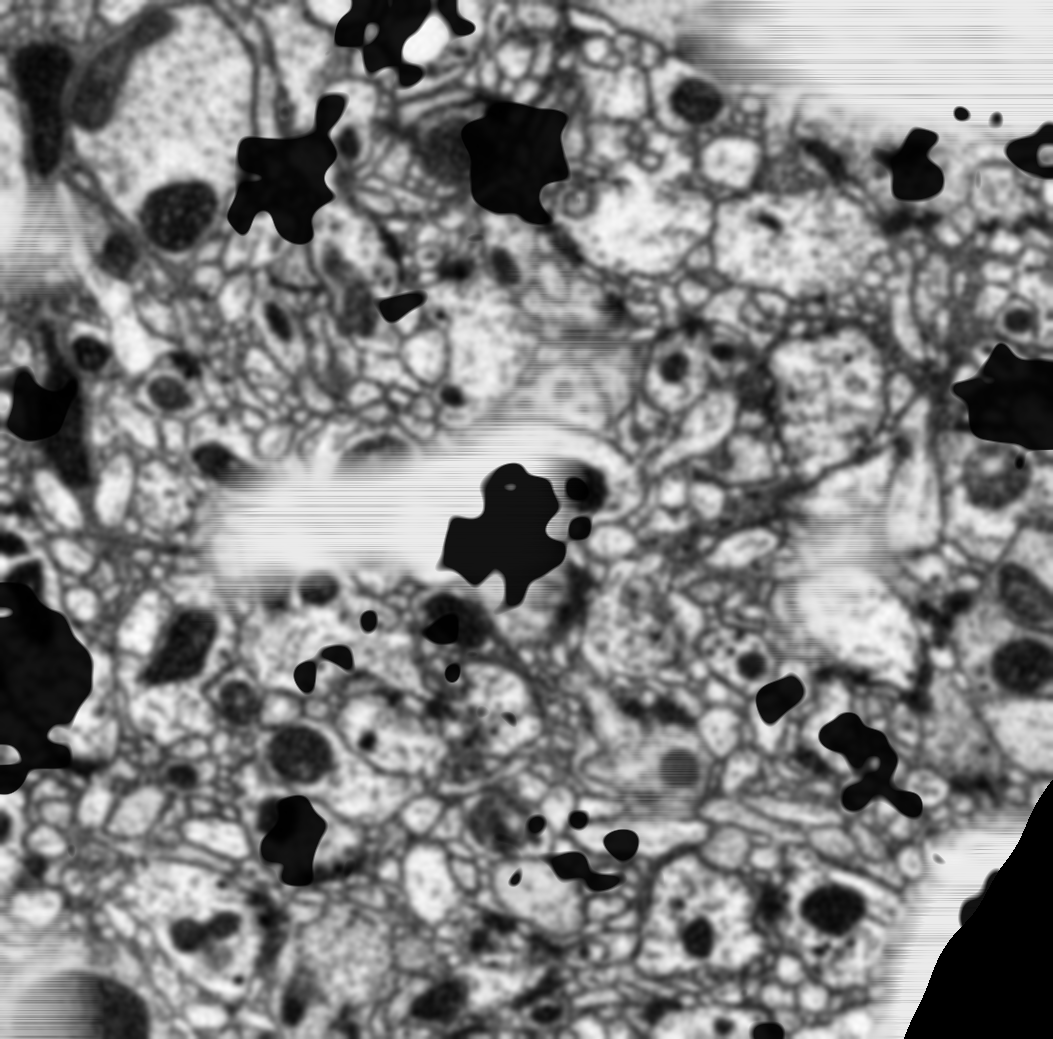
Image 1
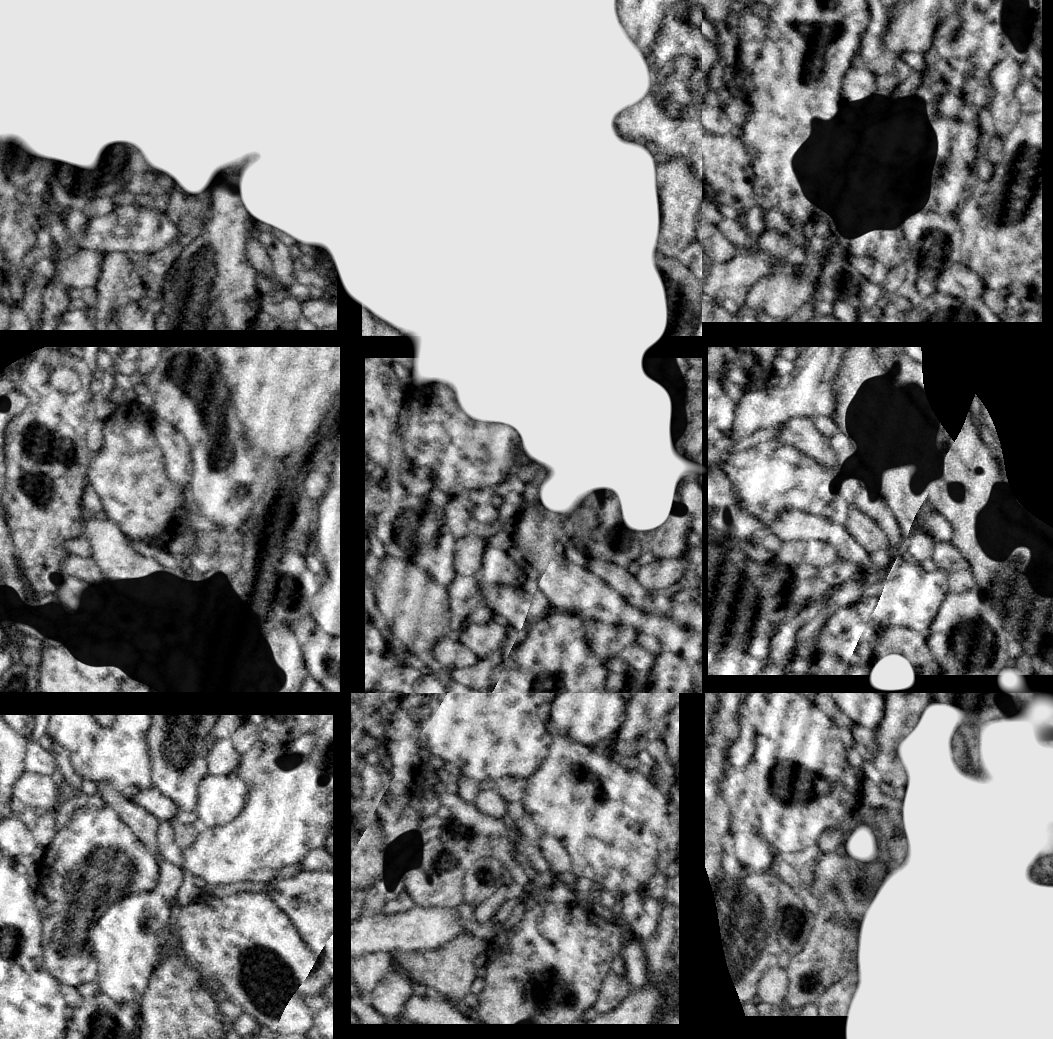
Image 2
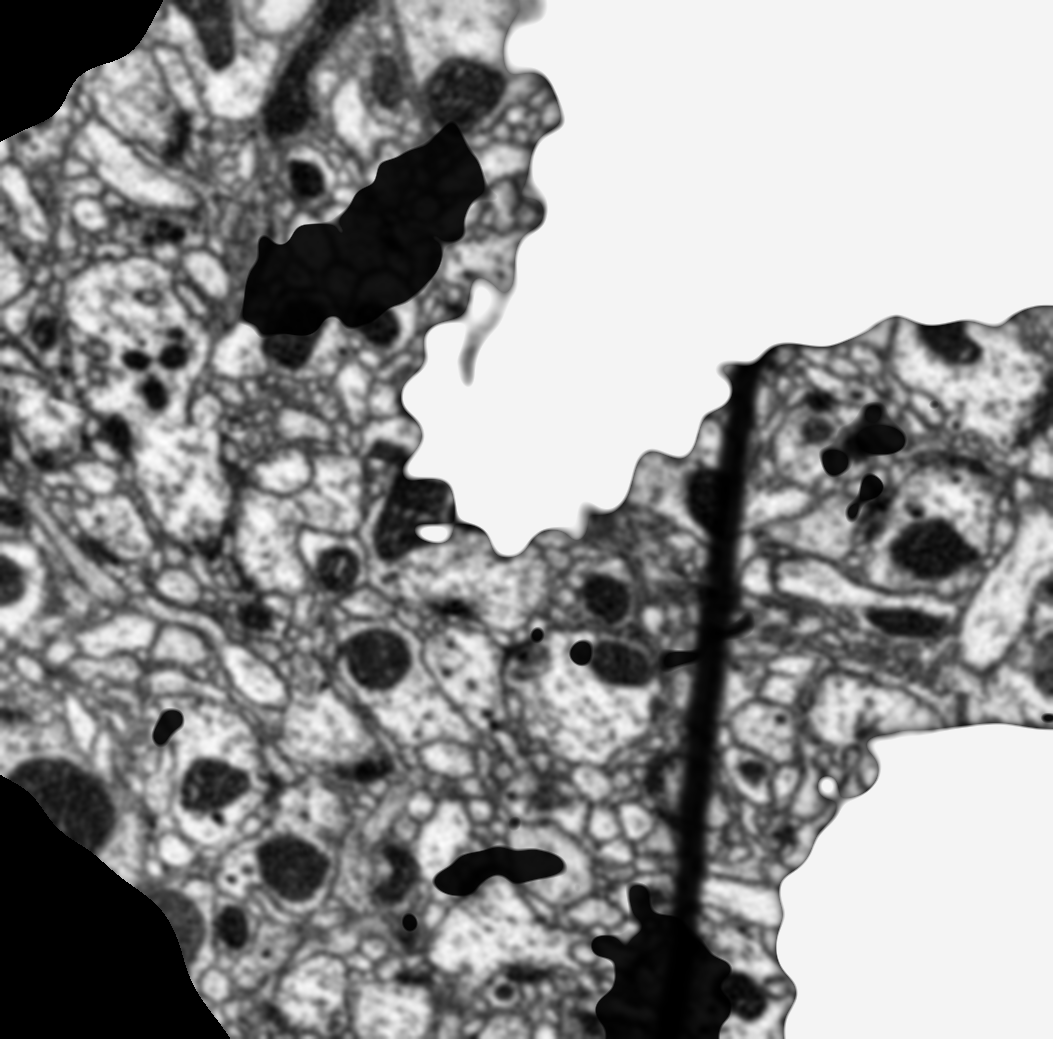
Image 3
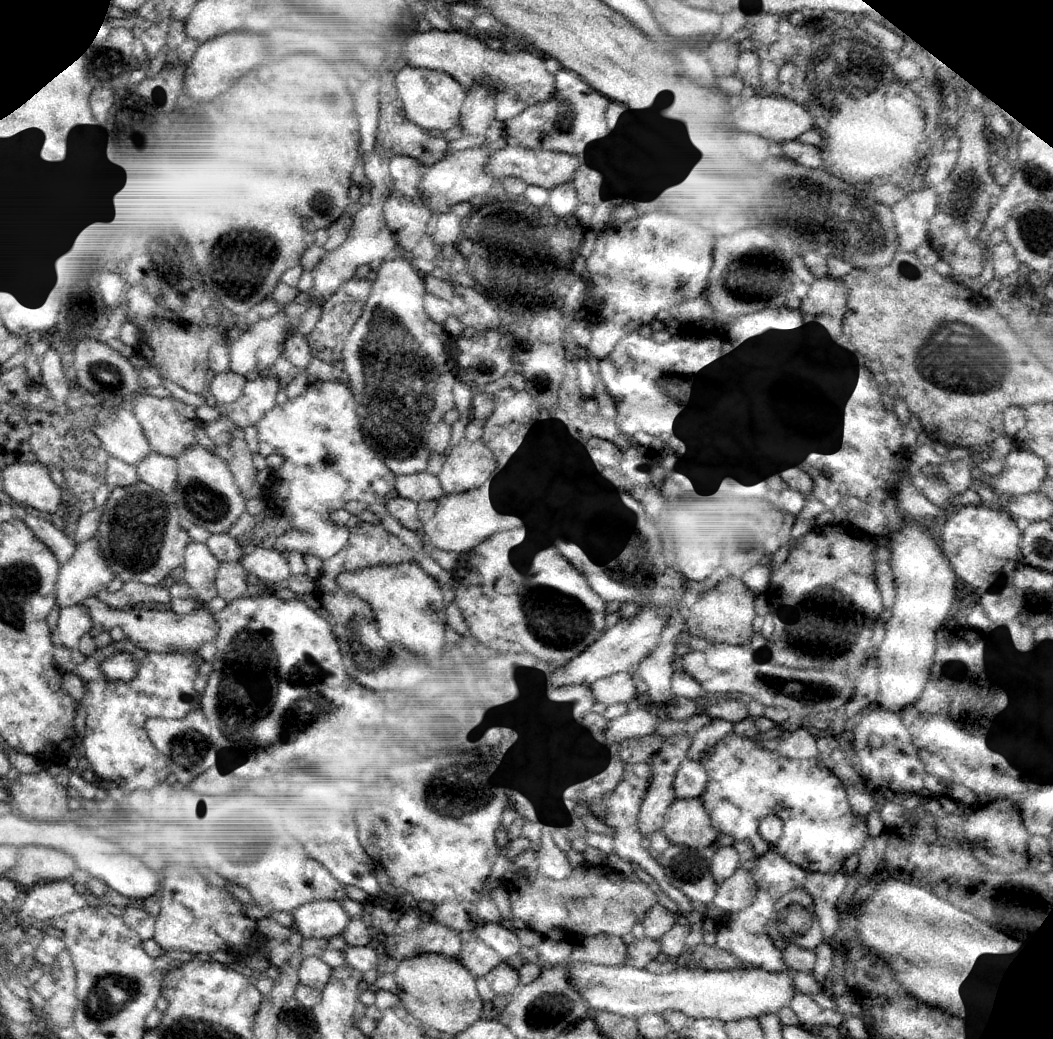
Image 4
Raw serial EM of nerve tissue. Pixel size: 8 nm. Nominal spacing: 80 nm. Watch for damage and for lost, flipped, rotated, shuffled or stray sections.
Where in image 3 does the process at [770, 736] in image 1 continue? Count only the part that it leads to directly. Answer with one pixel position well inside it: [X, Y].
[786, 783]

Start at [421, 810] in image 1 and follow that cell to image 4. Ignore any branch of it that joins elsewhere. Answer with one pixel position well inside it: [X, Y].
[320, 920]

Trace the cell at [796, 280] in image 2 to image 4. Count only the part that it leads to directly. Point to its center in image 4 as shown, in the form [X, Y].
[35, 864]

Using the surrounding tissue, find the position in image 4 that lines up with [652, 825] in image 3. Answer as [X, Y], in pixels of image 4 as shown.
[523, 942]

